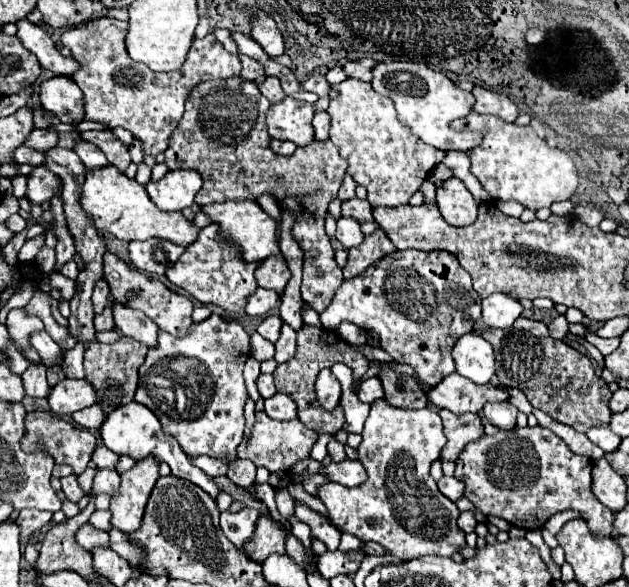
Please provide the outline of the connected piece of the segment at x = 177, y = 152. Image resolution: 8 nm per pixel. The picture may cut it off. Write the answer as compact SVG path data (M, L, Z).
M233 76L227 80L207 80L197 84L185 102L183 118L179 120L177 128L171 134L169 148L165 150L165 164L169 166L169 170L193 168L203 176L203 188L197 194L199 206L207 206L211 202L225 202L225 200L255 200L259 194L269 192L279 202L281 208L291 210L291 214L295 216L293 236L305 252L301 296L313 310L323 312L331 304L337 288L343 284L343 274L333 258L333 248L329 244L323 224L325 224L327 206L331 198L337 196L343 174L347 172L347 160L341 158L339 148L331 140L325 142L313 140L309 146L297 148L295 154L291 156L275 154L271 150L271 136L267 134L267 126L265 126L265 114L269 106L271 102L259 92L257 84L251 80L243 80L241 76Z

